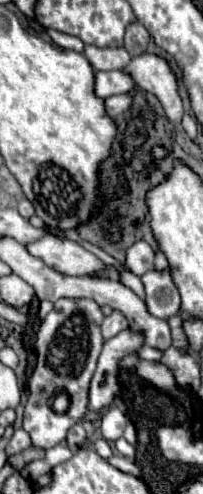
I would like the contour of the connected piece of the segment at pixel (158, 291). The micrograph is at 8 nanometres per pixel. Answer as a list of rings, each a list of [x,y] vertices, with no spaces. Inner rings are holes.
[[[169,270],[147,272],[141,280],[143,280],[145,292],[147,292],[147,298],[145,298],[147,310],[153,316],[167,320],[169,316],[179,312],[181,298],[179,298],[177,286],[173,284],[173,278],[171,278]]]

